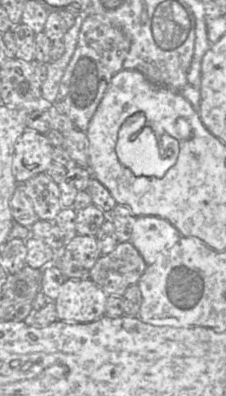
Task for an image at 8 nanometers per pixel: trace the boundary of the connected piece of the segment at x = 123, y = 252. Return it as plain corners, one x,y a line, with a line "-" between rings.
121,242
109,254
101,255
89,270
90,280
108,296
123,296
131,285
138,284
147,264
131,242

